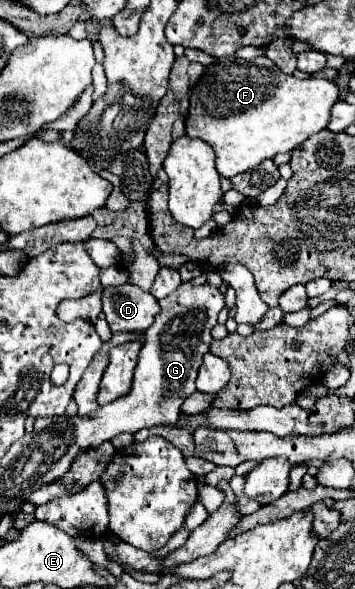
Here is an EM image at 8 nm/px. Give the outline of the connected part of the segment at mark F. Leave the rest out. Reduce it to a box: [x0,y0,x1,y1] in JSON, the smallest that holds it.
[186,56,338,178]

